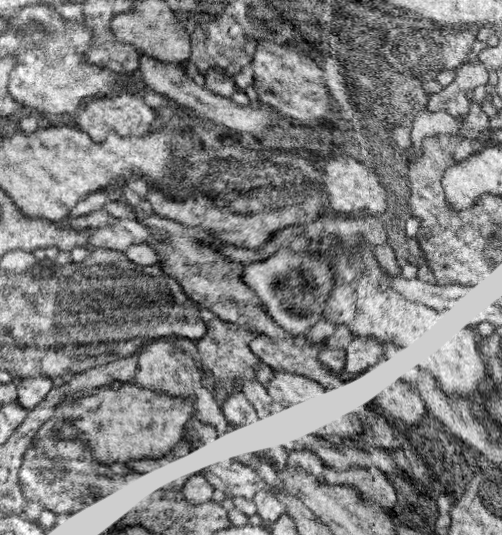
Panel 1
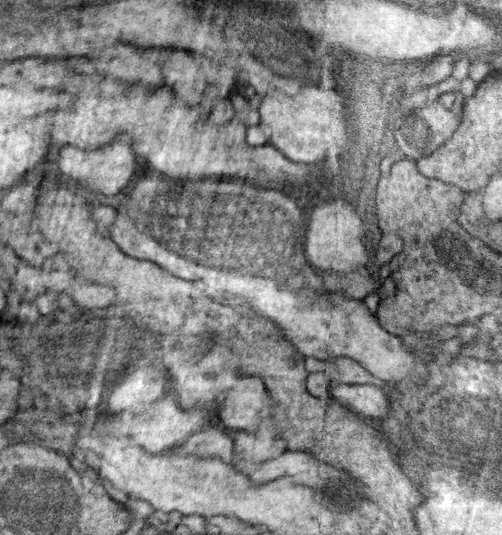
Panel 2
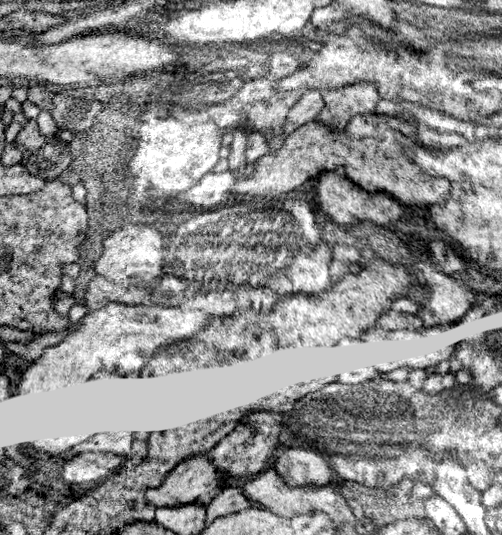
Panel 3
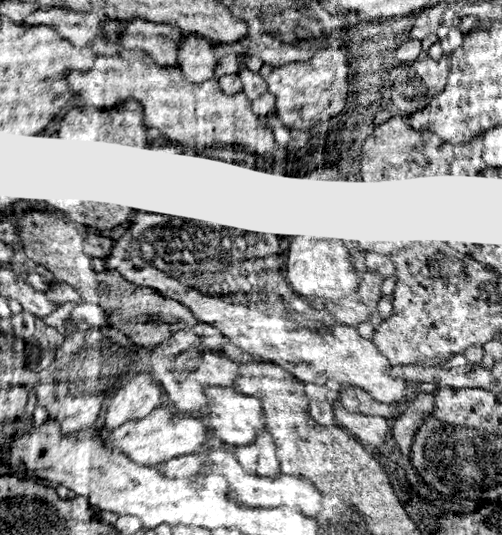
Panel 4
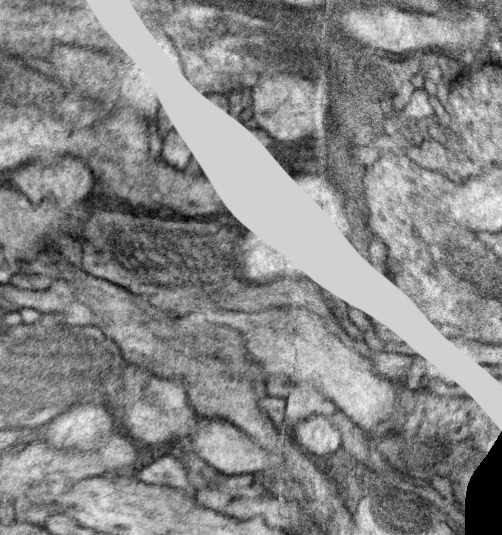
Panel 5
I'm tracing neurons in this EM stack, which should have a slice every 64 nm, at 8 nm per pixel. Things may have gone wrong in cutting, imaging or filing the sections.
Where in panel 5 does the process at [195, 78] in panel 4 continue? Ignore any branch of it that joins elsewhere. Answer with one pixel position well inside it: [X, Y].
[138, 84]

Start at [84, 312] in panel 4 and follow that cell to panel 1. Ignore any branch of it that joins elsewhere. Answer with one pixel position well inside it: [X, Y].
[141, 255]

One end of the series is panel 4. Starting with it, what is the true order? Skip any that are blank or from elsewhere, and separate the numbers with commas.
4, 2, 3, 5, 1

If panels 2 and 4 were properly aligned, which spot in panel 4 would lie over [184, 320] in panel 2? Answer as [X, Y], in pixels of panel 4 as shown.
[175, 340]

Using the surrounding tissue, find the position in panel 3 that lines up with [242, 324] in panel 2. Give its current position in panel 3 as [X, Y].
[211, 350]

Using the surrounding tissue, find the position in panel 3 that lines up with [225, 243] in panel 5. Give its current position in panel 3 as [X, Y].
[187, 238]

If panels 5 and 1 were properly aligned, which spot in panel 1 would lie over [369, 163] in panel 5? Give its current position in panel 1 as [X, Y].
[411, 145]

